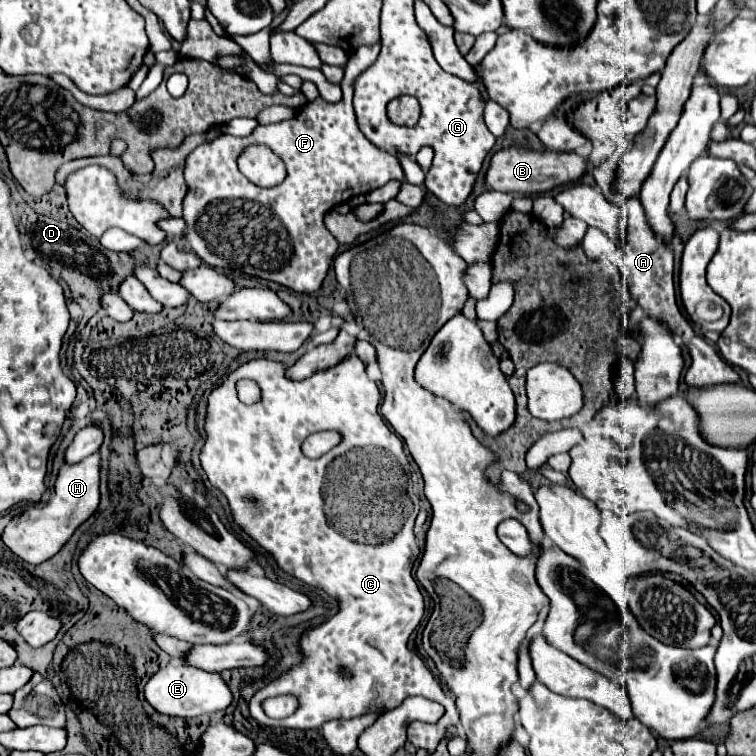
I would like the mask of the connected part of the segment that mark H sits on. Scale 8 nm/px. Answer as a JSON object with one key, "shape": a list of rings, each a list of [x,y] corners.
{"shape":[[[92,454],[72,466],[64,464],[54,484],[54,496],[48,502],[38,504],[36,508],[14,516],[10,524],[4,528],[2,542],[6,544],[6,548],[20,560],[34,566],[50,560],[70,540],[74,530],[96,512],[98,500],[100,500],[98,482],[100,482],[100,456],[98,454]]]}

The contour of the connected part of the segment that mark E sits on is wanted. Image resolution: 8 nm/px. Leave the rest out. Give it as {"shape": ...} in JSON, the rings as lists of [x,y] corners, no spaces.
{"shape":[[[166,666],[160,668],[144,686],[144,696],[148,704],[166,716],[180,716],[180,718],[194,718],[200,714],[214,714],[224,710],[232,702],[232,694],[226,682],[216,672],[204,672],[190,666]]]}

